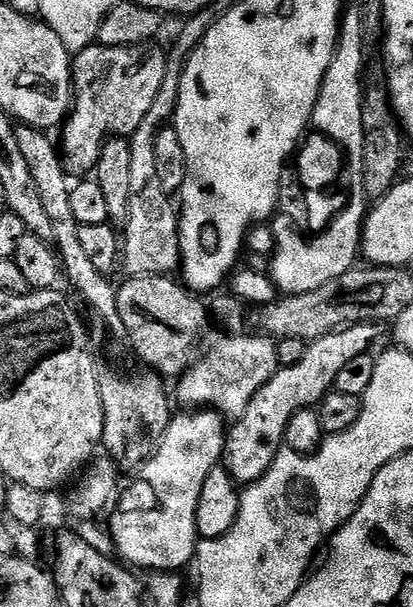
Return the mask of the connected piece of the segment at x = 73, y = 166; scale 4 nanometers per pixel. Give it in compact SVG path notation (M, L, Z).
M95 42L73 57L72 107L60 128L60 152L67 173L93 173L106 141L111 137L129 138L136 126L144 122L144 114L156 102L156 94L166 77L167 53L157 46L151 42L109 48Z

